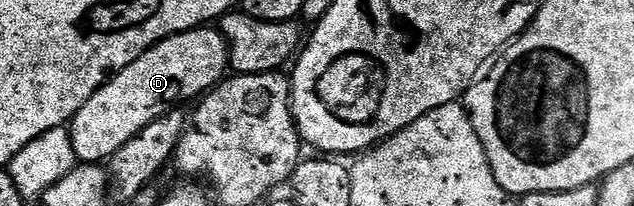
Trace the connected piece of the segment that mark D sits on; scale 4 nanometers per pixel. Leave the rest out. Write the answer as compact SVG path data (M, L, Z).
M215 27L192 28L189 32L179 32L177 36L160 41L140 55L130 66L116 73L107 84L102 85L86 102L86 106L82 106L82 110L78 110L78 114L72 117L70 133L77 161L81 164L100 164L107 161L118 149L126 146L126 142L130 142L134 134L150 126L154 118L180 106L183 100L195 101L211 92L221 80L225 79L229 68L228 43Z

